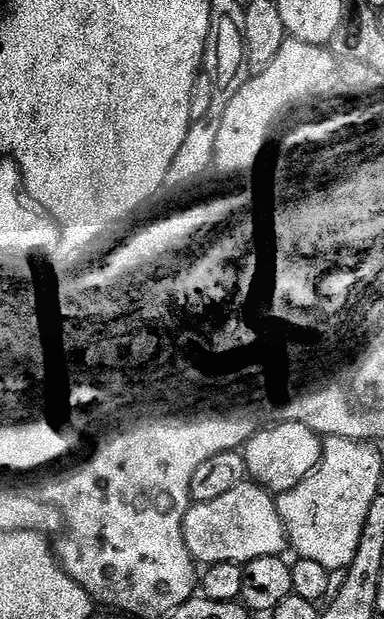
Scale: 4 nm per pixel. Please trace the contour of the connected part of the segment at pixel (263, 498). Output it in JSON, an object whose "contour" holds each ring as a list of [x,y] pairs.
{"contour":[[[255,482],[234,486],[215,502],[192,504],[184,515],[184,545],[192,559],[204,566],[222,562],[243,566],[254,558],[281,555],[287,544],[273,493]]]}

